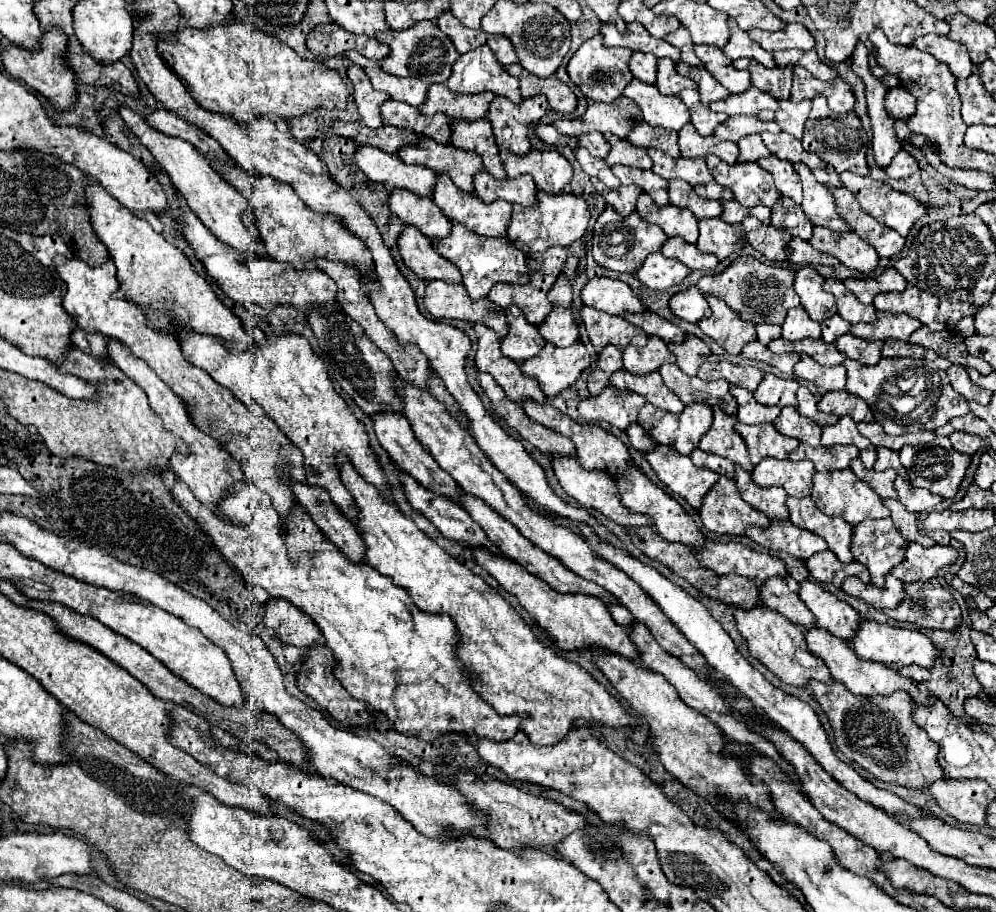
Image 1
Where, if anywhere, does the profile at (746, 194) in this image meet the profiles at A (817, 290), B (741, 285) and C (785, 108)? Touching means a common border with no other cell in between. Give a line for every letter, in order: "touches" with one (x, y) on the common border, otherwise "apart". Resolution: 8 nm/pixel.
A: apart
B: apart
C: apart

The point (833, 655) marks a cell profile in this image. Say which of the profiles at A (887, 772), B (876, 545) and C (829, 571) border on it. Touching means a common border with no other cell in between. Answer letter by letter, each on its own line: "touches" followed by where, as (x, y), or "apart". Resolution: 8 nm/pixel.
A: touches (874, 695)
B: apart
C: apart

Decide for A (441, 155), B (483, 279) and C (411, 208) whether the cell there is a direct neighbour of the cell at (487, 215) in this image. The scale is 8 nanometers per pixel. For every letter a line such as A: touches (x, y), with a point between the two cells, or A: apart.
A: touches (454, 182)
B: touches (476, 232)
C: touches (441, 209)

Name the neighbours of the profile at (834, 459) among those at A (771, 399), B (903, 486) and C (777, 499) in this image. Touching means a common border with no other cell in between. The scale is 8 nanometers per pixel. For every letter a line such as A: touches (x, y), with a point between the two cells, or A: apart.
A: apart
B: apart
C: apart

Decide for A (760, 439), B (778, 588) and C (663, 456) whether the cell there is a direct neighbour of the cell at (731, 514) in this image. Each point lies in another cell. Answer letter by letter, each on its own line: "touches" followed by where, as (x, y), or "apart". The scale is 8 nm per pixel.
A: apart
B: apart
C: touches (706, 492)

